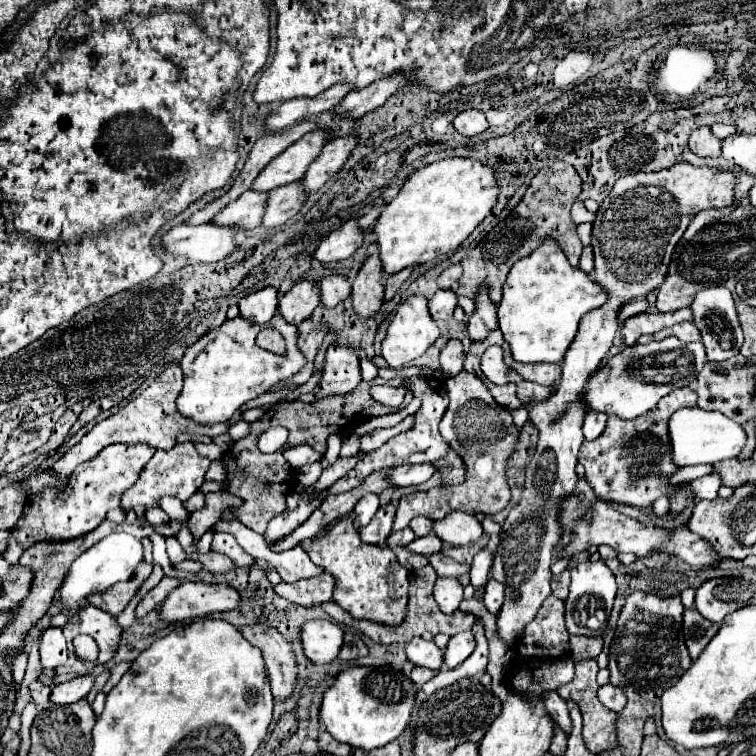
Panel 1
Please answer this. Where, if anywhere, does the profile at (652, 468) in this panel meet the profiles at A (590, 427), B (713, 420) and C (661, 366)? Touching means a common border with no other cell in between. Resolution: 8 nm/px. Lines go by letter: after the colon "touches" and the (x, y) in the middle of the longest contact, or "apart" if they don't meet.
A: touches (601, 432)
B: touches (669, 432)
C: touches (652, 407)

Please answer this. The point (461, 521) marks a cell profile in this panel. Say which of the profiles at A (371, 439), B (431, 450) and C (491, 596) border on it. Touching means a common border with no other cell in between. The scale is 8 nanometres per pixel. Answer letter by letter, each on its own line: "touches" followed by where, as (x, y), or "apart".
A: apart
B: apart
C: apart

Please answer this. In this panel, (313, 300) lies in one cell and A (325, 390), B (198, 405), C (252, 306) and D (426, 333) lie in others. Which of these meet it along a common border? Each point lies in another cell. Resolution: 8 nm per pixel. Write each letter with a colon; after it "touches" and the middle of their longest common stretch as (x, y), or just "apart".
A: apart
B: touches (286, 321)
C: touches (277, 304)
D: apart

